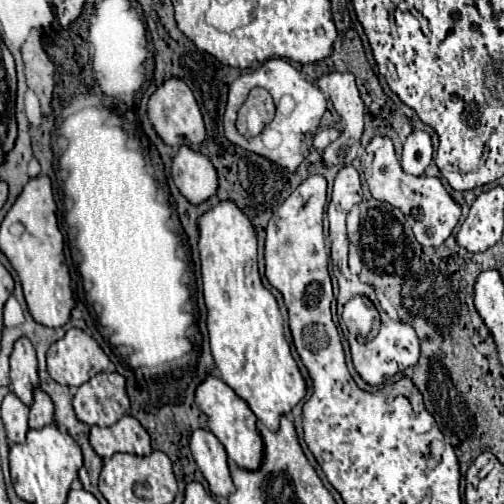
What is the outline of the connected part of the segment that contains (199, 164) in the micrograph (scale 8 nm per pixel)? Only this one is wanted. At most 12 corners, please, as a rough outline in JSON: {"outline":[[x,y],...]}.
{"outline":[[179,148],[171,176],[191,204],[219,188],[215,166],[201,152]]}

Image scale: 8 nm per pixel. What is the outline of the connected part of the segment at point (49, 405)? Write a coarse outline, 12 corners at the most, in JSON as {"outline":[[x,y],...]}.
{"outline":[[35,392],[29,410],[29,428],[41,430],[55,422],[53,402]]}

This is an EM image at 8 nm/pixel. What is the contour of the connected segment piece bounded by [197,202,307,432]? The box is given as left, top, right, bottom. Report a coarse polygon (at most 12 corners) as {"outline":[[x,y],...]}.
{"outline":[[233,202],[197,220],[221,380],[277,432],[307,394]]}

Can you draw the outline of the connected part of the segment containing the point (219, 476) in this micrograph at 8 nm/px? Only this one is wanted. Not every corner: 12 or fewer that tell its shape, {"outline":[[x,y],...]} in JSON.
{"outline":[[209,430],[189,440],[193,458],[215,496],[235,484],[223,444]]}

